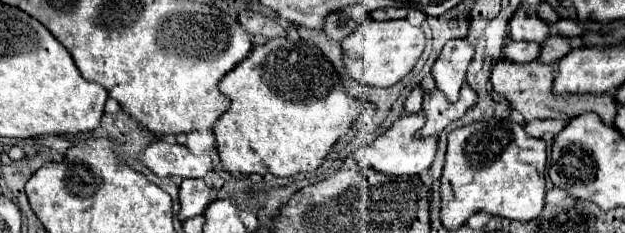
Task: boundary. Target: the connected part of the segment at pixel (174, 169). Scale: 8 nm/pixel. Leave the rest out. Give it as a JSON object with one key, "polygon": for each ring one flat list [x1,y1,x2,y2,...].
{"polygon":[[167,141,151,143,141,155,141,161,159,177,205,177,213,169,207,153,193,155,185,145]]}

